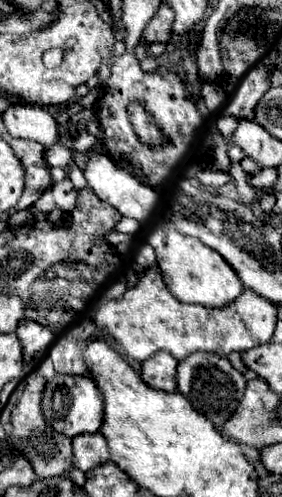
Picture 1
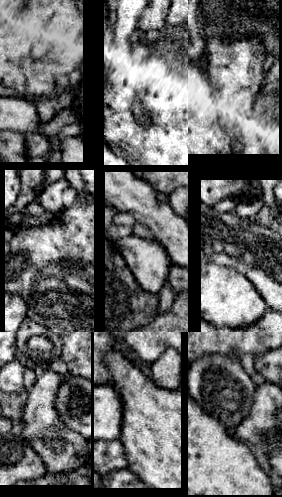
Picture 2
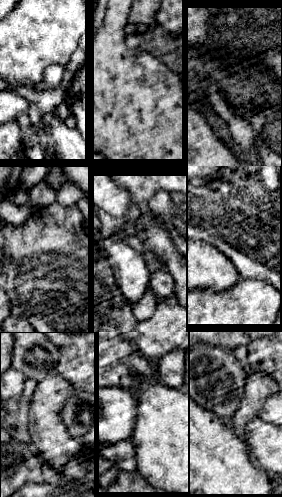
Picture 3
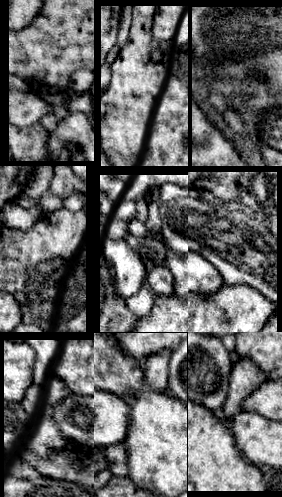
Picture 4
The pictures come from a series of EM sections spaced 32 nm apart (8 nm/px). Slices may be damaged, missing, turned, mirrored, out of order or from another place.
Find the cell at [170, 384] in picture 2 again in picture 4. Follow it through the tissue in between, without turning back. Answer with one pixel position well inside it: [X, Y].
[157, 368]

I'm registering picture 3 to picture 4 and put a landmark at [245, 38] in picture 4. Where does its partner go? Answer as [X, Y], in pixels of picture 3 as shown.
[247, 44]

